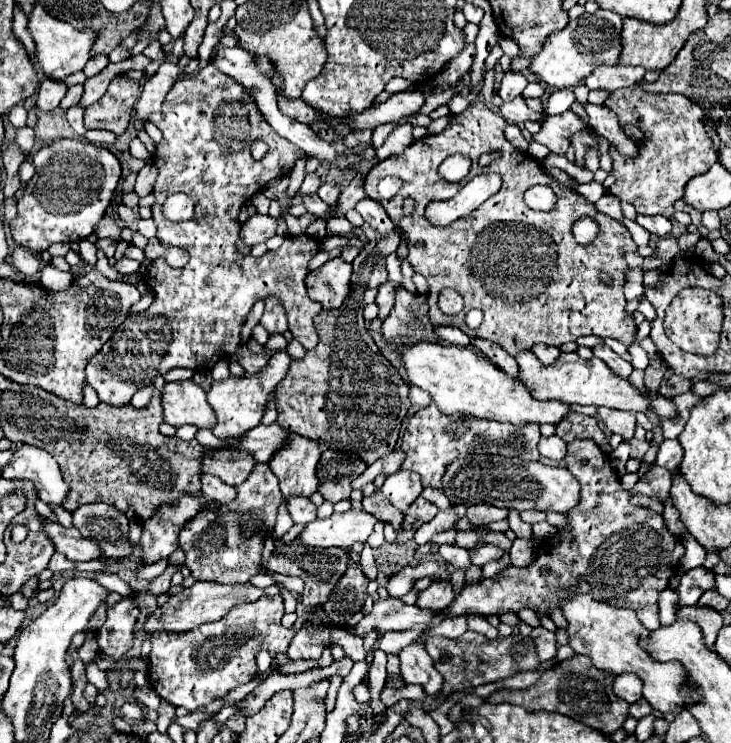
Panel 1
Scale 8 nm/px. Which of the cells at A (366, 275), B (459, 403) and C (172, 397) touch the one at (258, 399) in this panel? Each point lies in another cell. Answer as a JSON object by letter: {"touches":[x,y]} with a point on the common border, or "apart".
{"A":{"touches":[284,376]},"B":"apart","C":{"touches":[212,409]}}

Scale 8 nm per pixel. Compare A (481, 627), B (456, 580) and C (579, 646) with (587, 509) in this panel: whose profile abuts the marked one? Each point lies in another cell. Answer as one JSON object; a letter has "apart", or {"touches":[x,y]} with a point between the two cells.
{"A":{"touches":[477,614]},"B":{"touches":[460,592]},"C":{"touches":[609,604]}}

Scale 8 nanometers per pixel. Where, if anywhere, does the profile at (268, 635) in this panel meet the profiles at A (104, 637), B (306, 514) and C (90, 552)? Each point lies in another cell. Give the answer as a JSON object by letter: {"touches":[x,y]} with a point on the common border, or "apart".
{"A":"apart","B":"apart","C":"apart"}

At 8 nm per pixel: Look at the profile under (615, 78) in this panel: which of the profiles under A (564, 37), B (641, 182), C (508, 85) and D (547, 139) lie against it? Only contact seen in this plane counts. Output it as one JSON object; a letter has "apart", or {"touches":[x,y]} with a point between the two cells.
{"A":{"touches":[597,67]},"B":{"touches":[624,87]},"C":"apart","D":"apart"}

